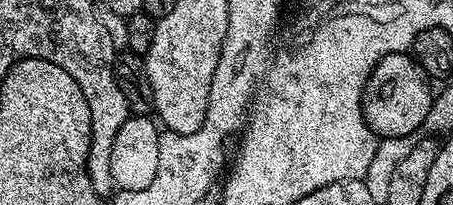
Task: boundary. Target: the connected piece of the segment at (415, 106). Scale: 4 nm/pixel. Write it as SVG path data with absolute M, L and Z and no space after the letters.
M408 53L386 55L376 64L364 84L364 97L360 100L364 112L364 122L376 133L377 138L406 137L423 126L432 106L433 82L424 68Z

